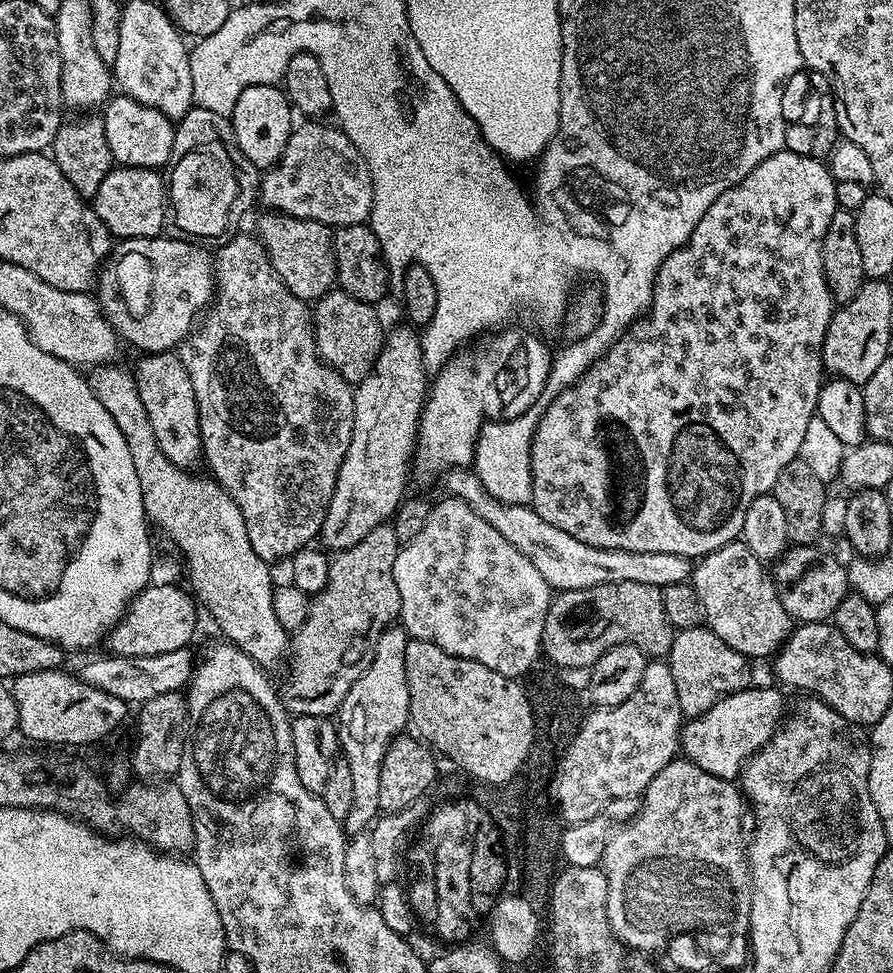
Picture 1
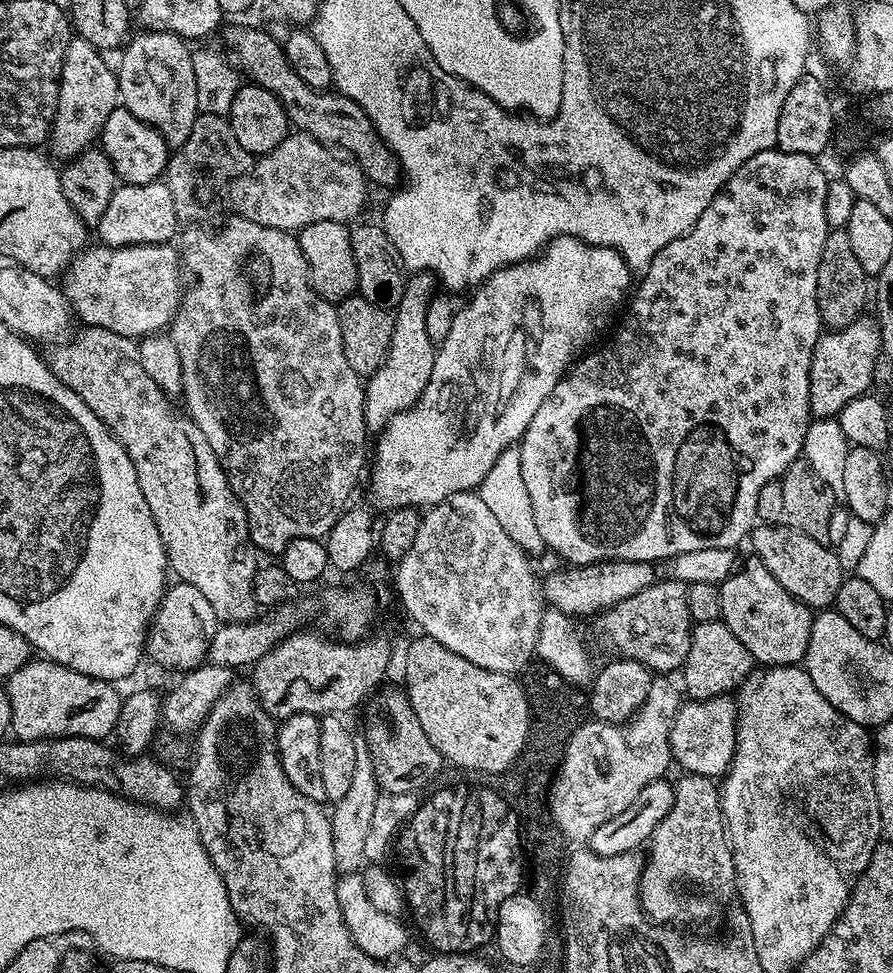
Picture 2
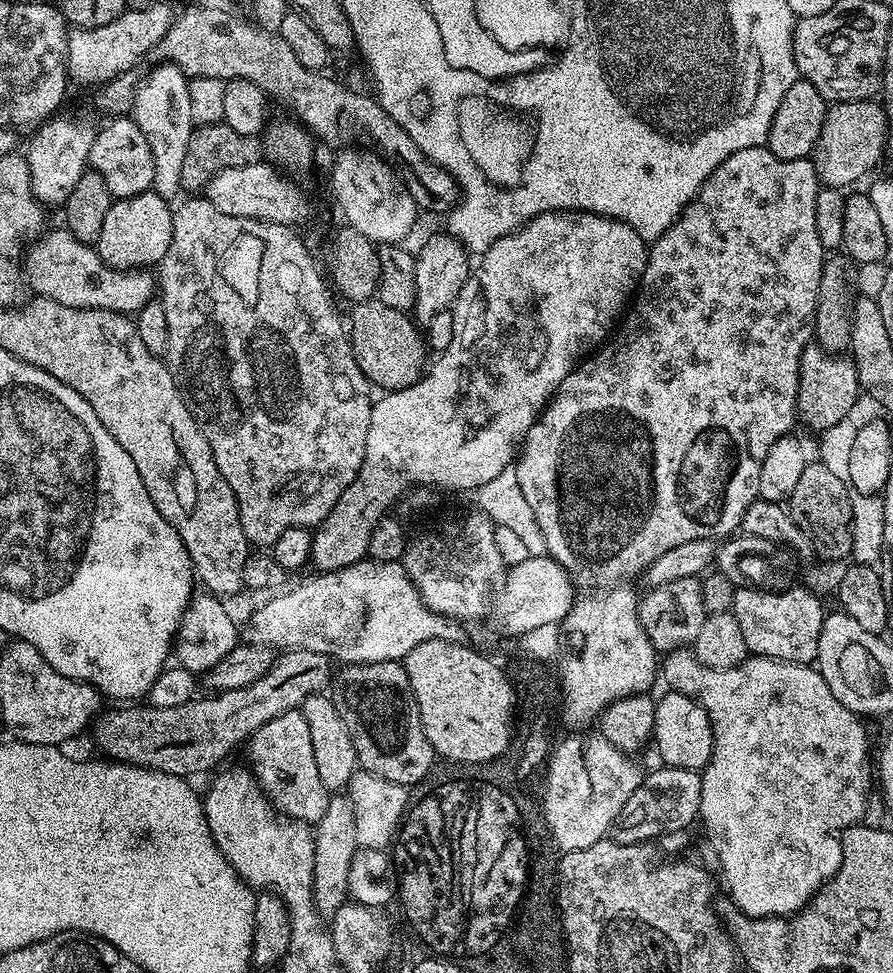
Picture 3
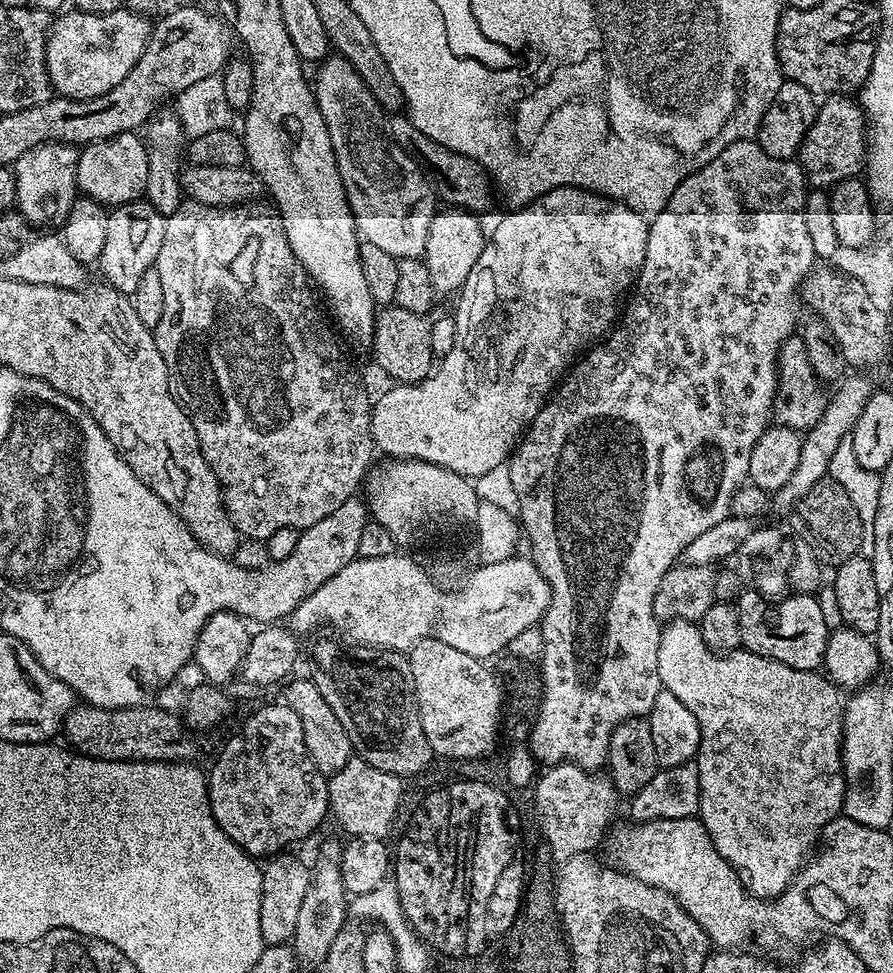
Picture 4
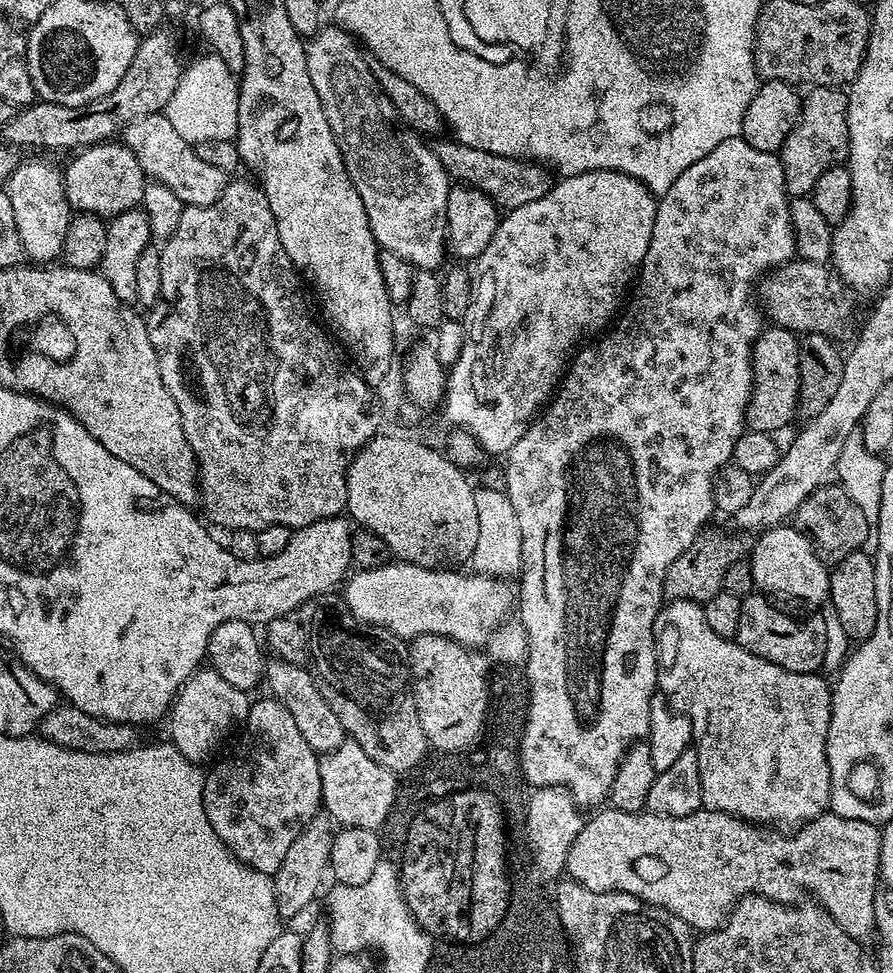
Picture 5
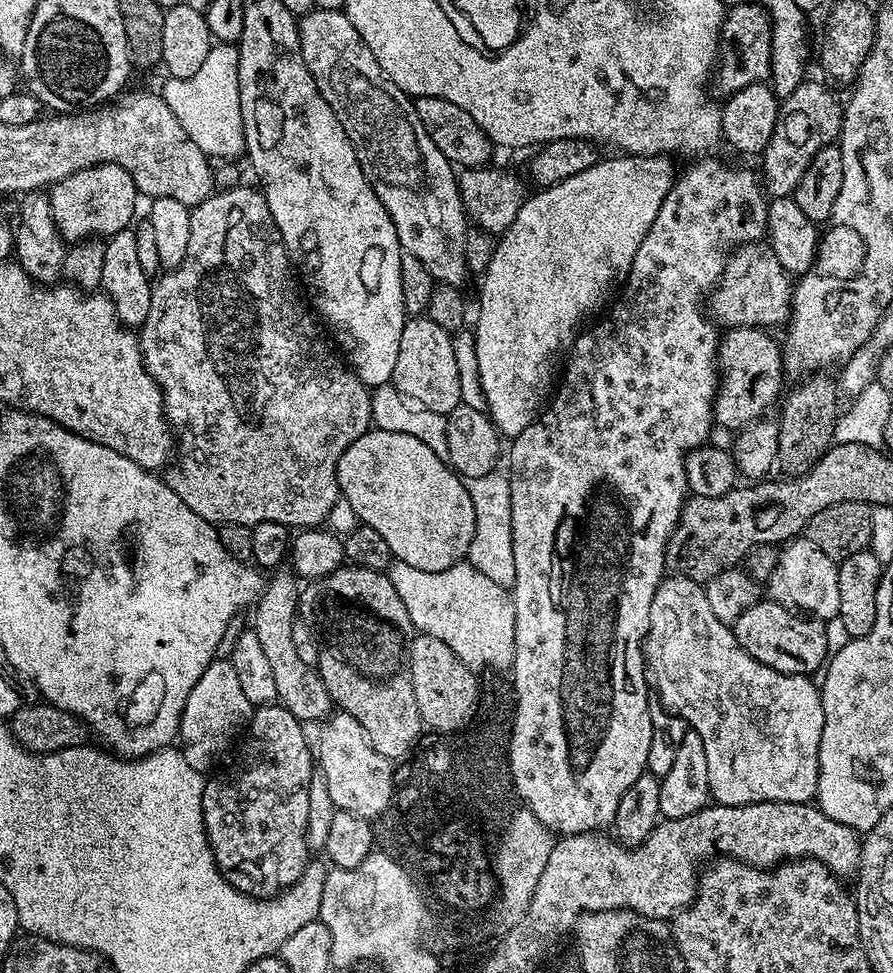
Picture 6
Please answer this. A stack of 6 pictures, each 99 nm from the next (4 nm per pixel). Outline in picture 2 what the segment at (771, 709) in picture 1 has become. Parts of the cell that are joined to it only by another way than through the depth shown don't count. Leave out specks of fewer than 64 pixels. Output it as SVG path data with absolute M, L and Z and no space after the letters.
M730 698L714 700L693 700L681 703L675 714L671 716L668 725L668 751L671 759L685 773L693 776L709 778L723 777L732 761L733 750L736 748L736 703Z

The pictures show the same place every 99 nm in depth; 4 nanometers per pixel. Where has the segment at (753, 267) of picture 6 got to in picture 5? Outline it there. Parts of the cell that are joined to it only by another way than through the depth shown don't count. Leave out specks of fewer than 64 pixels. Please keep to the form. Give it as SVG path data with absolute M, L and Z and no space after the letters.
M793 258L787 264L779 264L777 268L771 269L759 281L758 304L763 315L768 316L773 325L778 328L789 328L797 334L809 332L820 332L823 336L840 338L840 335L852 324L852 300L849 289L843 280L834 275L833 269L828 264L819 264L809 260Z

